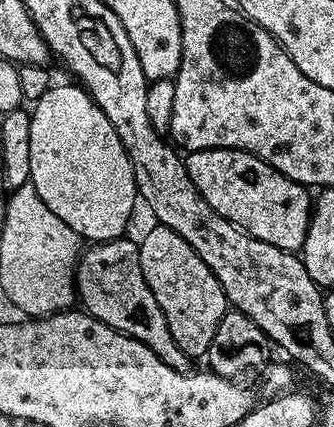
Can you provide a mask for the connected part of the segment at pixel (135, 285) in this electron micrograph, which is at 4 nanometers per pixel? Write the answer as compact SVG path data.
M123 235L114 241L99 241L86 247L90 249L81 250L74 274L77 300L81 308L100 319L100 323L144 343L160 359L164 359L168 367L189 373L192 359L180 351L180 343L172 339L168 319L164 319L164 311L160 311L160 303L156 303L156 295L152 295L152 287L148 287L148 279L144 279L144 271L140 271L138 241L129 241L128 238Z

